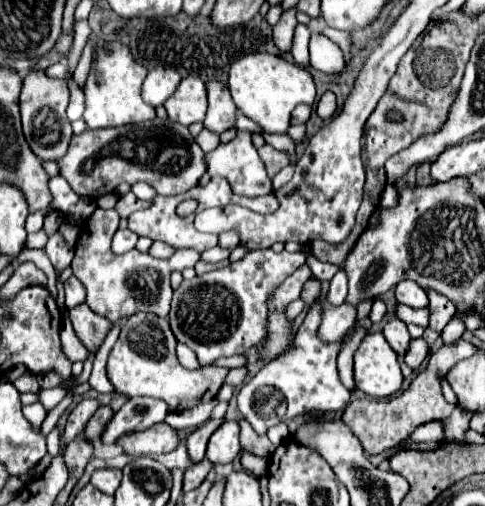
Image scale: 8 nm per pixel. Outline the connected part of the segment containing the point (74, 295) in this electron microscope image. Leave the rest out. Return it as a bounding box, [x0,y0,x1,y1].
[64,276,86,308]

